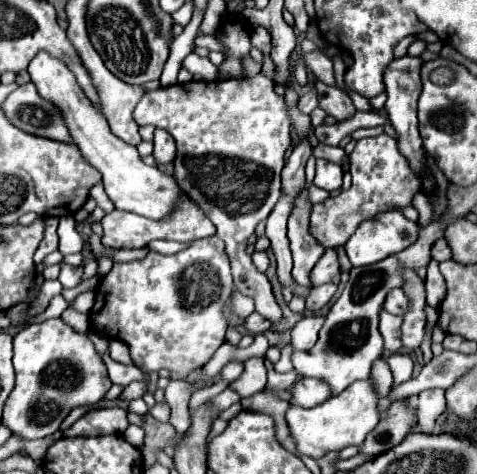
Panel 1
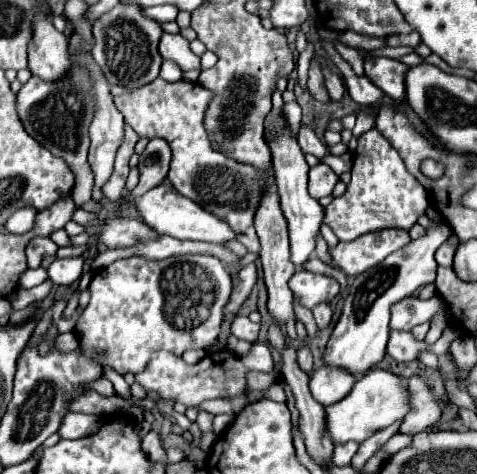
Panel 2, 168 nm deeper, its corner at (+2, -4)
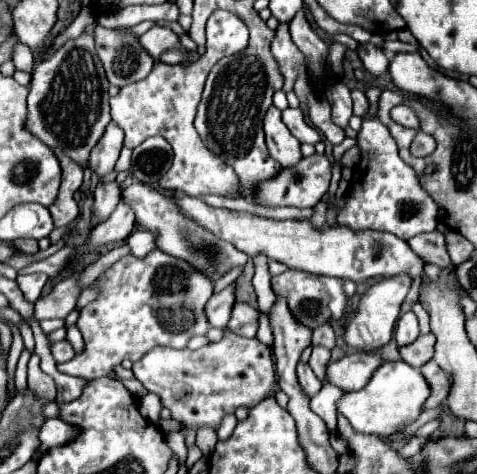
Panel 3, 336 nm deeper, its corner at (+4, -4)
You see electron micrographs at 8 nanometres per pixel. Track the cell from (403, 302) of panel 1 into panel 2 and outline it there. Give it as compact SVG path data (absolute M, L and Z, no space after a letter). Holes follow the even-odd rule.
M416 296L404 298L392 306L392 320L390 328L394 330L412 330L416 324L422 324L430 320L436 312L444 308L444 302L440 296L434 296L430 300L420 300Z

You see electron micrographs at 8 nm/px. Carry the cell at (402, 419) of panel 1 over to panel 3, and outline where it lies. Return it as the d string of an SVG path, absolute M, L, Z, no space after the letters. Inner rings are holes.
M430 360L428 364L424 364L420 370L422 370L424 378L430 382L430 388L432 388L432 394L430 394L430 398L426 400L424 406L426 408L436 408L436 406L442 404L442 400L450 392L450 386L452 386L450 376L446 372L442 372L442 368L438 368L438 364L434 360Z

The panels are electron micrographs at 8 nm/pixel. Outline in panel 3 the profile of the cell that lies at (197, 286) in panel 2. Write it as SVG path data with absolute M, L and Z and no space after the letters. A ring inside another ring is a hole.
M160 250L144 258L124 256L100 278L100 298L80 310L78 330L84 336L84 352L66 364L58 364L62 374L94 380L114 372L122 360L138 362L150 348L186 348L188 340L206 334L208 322L204 306L214 292L214 284L184 260L174 260Z

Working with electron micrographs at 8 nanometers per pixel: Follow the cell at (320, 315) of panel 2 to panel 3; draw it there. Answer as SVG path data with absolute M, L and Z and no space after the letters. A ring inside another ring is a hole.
M324 324L324 326L318 326L314 332L312 332L312 346L324 346L328 350L332 350L336 344L336 338L334 338L334 330L330 324Z

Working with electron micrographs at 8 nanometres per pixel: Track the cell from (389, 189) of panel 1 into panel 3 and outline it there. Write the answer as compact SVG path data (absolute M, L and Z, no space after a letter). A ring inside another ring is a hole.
M368 116L364 118L364 124L362 124L362 130L358 134L358 146L362 150L362 172L358 174L356 170L356 176L352 178L350 182L350 196L348 196L348 202L346 206L342 208L342 212L338 214L338 224L342 226L350 226L352 230L364 230L364 228L370 228L370 230L384 230L384 232L392 232L396 234L398 238L402 240L408 240L416 234L422 234L422 232L434 232L436 226L438 226L438 204L434 204L432 196L426 194L426 190L422 188L420 180L418 180L418 174L414 172L412 166L408 166L400 156L398 156L398 146L396 146L396 140L392 138L390 130L378 120L378 116Z

